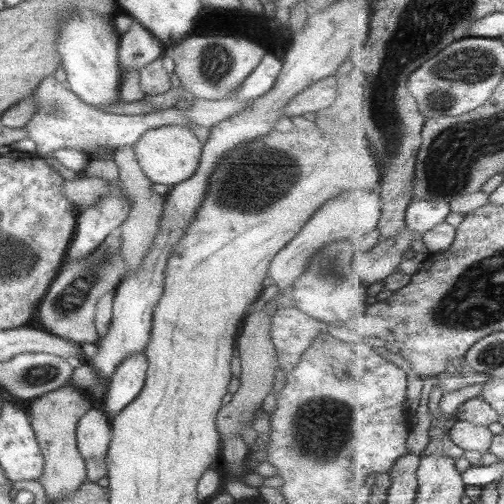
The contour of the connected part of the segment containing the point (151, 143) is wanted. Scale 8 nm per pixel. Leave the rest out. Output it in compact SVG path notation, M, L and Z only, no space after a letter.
M165 125L146 131L133 145L135 159L140 171L153 184L165 184L172 187L178 182L187 180L198 165L202 144L188 126Z

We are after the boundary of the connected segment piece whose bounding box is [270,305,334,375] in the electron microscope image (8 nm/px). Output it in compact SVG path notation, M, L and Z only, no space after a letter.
M277 306L271 317L270 335L281 372L289 374L317 334L332 330L330 324L311 318L298 308Z

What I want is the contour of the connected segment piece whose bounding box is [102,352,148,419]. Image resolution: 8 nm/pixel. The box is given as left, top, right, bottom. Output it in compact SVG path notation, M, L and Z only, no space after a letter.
M143 352L125 356L111 373L103 395L103 410L109 419L115 416L143 388L146 377L147 360Z

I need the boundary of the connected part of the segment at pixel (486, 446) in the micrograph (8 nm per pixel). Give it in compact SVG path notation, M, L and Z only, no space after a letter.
M458 421L452 428L450 437L457 446L483 454L490 452L494 439L489 428L469 421Z

